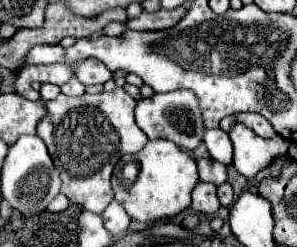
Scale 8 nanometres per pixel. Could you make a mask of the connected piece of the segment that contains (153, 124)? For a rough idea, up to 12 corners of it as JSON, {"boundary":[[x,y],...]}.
{"boundary":[[192,91],[154,93],[136,105],[148,139],[184,151],[200,145],[202,115]]}

